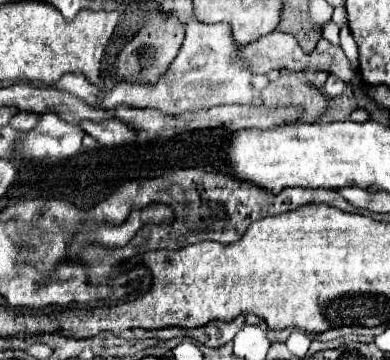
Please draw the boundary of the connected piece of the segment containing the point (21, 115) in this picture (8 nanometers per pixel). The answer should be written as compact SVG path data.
M18 112L18 114L10 120L10 126L16 128L16 130L26 132L26 130L32 130L32 128L36 126L36 122L38 122L38 114L34 114L34 112Z

